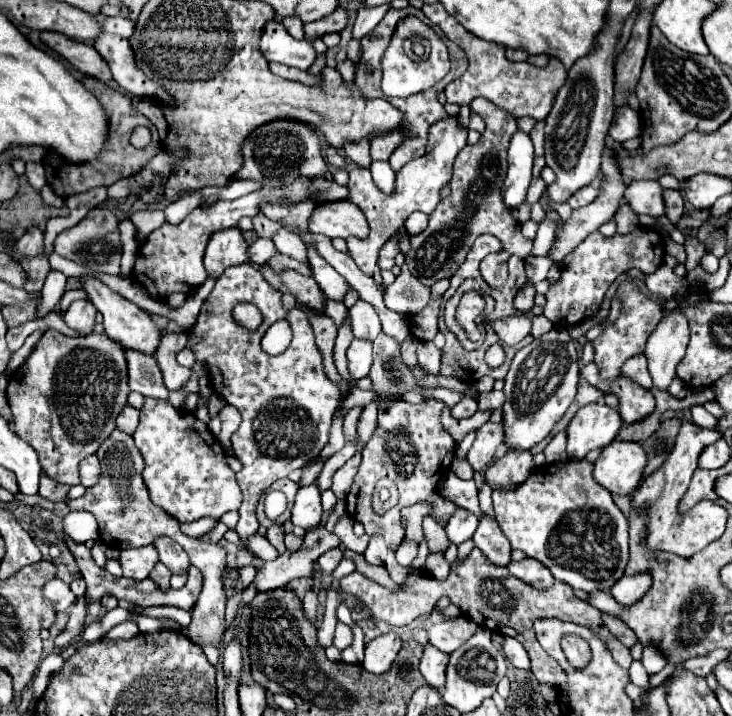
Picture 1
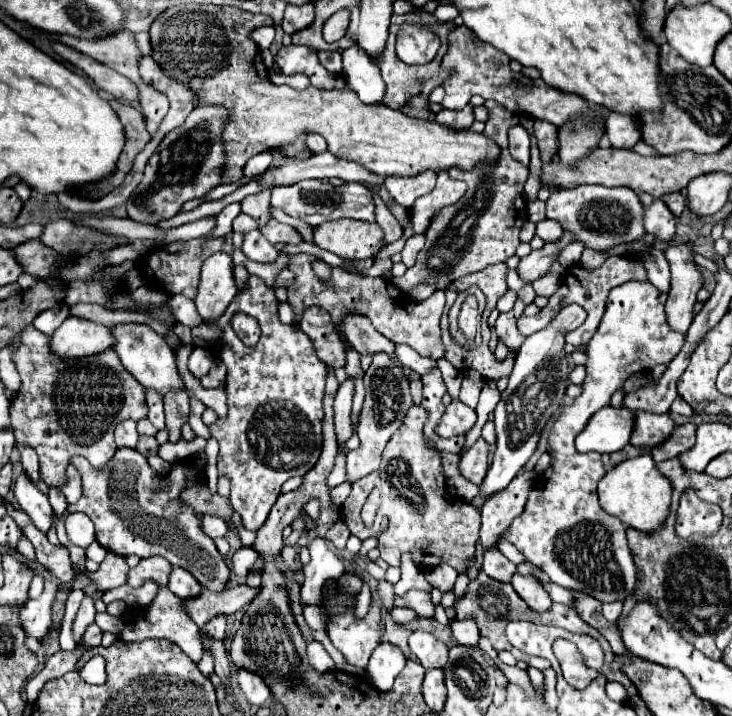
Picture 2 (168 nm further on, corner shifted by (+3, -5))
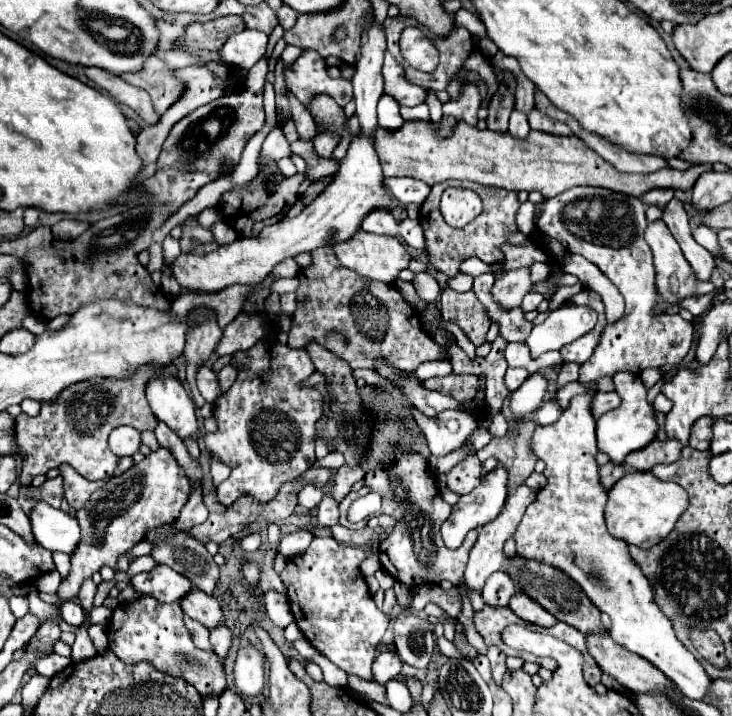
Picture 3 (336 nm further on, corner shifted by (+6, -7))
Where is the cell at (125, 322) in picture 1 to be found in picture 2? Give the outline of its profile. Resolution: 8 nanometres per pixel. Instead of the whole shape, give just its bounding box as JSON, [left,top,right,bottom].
[111,323,183,395]

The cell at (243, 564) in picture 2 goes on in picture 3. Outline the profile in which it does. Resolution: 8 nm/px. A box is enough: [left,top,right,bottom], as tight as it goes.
[240,529,260,553]

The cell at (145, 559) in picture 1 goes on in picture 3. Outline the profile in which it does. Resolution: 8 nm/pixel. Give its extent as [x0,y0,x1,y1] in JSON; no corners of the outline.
[132,565,194,603]

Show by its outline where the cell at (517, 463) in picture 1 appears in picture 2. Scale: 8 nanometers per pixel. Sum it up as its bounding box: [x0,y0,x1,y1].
[481,471,537,549]

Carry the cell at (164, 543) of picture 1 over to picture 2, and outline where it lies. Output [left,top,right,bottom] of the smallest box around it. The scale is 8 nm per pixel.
[167,567,201,599]

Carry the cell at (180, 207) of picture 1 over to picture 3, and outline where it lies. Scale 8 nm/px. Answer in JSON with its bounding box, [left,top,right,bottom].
[314,133,340,157]

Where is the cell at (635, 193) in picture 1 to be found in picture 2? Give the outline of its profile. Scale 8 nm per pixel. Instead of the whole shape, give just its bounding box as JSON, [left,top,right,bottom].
[643,199,675,241]

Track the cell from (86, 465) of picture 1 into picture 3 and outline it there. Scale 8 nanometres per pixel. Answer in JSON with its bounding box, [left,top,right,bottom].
[26,477,64,507]

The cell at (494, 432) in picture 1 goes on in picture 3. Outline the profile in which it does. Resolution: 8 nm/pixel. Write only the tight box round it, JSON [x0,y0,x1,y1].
[446,455,482,495]

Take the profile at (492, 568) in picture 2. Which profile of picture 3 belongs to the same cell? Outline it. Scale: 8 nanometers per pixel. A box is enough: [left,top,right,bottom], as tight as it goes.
[482,571,516,607]

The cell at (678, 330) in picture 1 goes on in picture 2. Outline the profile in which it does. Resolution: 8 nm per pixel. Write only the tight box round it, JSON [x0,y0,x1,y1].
[665,245,703,333]

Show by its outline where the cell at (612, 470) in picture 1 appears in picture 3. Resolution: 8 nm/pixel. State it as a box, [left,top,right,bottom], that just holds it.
[606,471,688,549]

